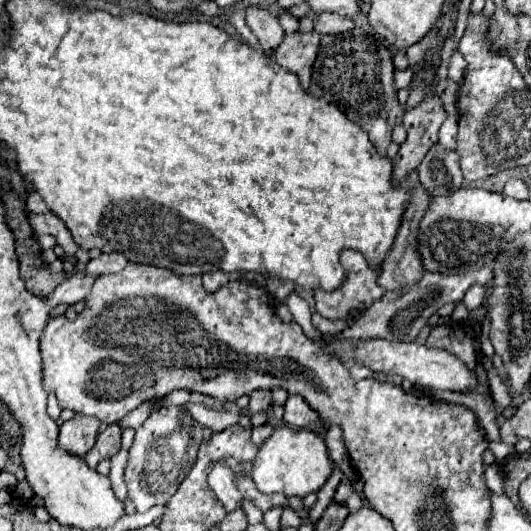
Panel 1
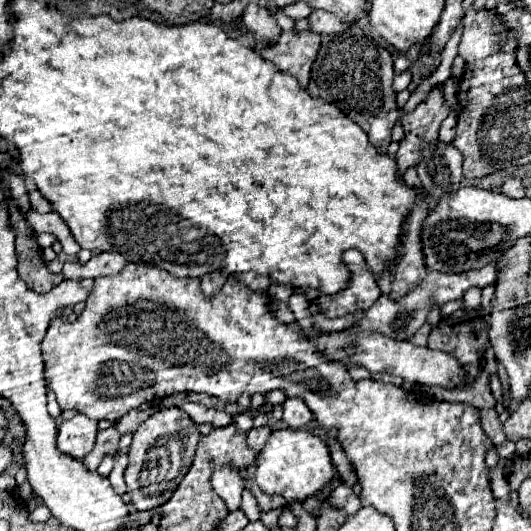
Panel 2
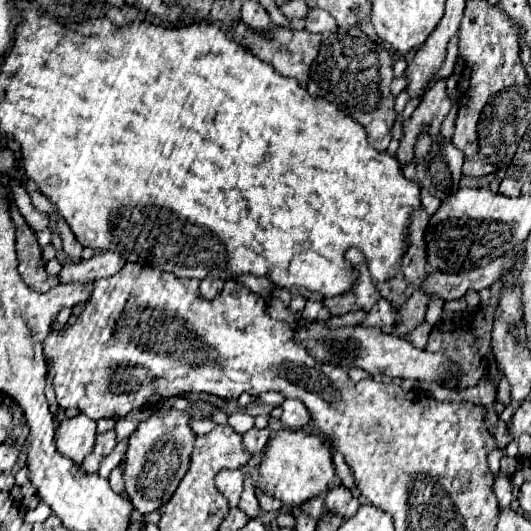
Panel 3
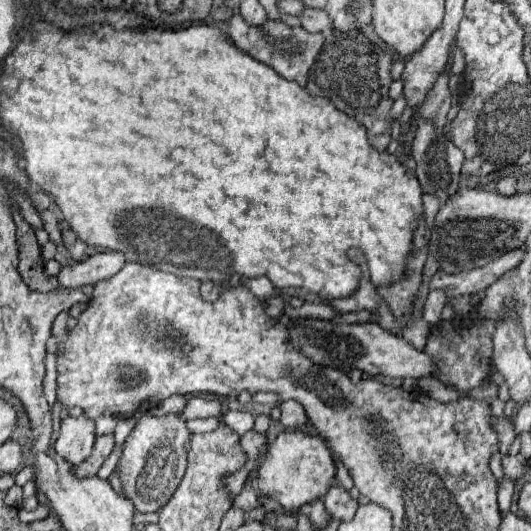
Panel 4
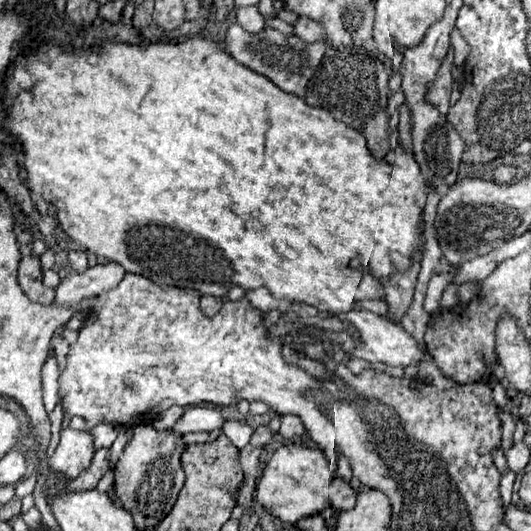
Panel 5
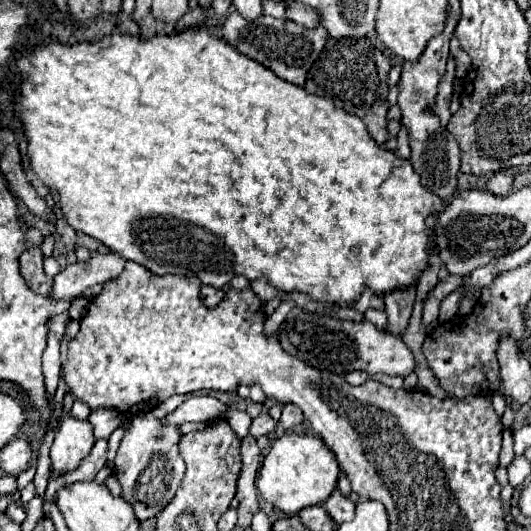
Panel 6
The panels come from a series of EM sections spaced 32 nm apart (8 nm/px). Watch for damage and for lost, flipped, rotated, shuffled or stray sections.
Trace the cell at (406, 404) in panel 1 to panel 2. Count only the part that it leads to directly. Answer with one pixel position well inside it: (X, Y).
(145, 334)

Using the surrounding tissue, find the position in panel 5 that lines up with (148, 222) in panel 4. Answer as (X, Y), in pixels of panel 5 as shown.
(147, 233)

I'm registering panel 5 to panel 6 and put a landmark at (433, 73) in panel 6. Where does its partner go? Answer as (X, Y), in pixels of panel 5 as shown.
(434, 62)

